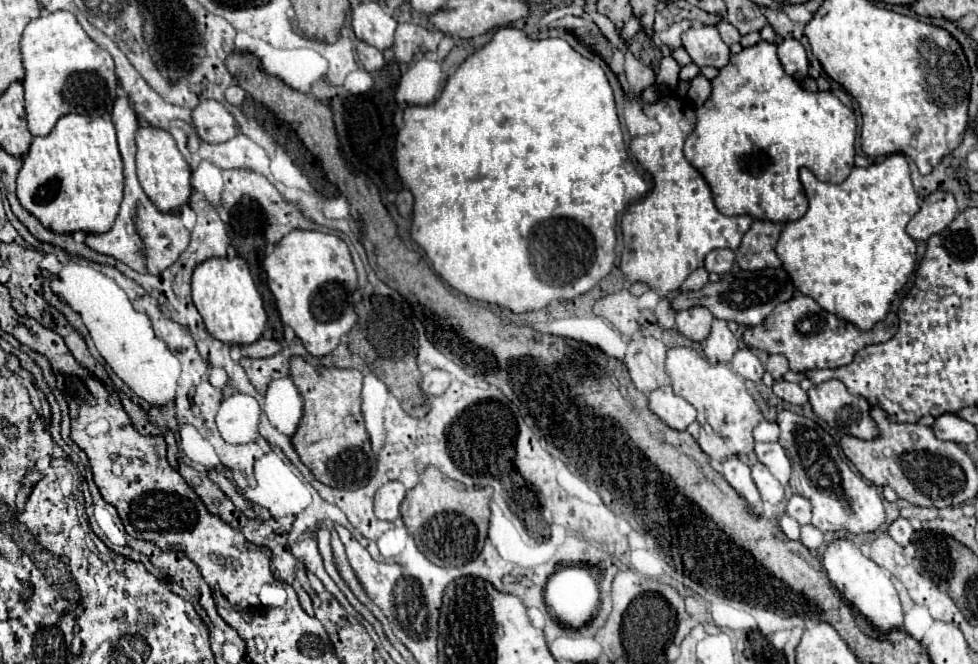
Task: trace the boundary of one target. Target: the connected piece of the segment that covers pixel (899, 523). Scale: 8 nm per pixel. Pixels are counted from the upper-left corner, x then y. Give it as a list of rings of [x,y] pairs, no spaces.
[[[896,518],[894,522],[888,524],[888,534],[902,546],[910,544],[910,538],[914,534],[914,528],[910,526],[910,522],[906,518]]]

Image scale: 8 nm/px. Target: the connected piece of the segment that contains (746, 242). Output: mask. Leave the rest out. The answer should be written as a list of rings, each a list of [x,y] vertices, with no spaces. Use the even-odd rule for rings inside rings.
[[[754,220],[736,250],[738,266],[742,270],[764,270],[770,266],[782,266],[774,252],[780,232],[782,232],[780,222]]]

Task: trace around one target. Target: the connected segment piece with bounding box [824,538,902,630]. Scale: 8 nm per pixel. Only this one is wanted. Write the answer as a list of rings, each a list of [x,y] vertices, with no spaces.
[[[834,538],[824,548],[824,568],[832,584],[842,592],[842,596],[856,608],[860,614],[866,614],[878,630],[902,628],[902,606],[898,592],[890,580],[890,572],[878,566],[872,558],[864,556],[862,550],[850,538]]]

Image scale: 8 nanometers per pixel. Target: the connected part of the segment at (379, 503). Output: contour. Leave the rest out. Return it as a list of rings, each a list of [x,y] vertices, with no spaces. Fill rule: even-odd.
[[[390,480],[382,484],[374,494],[374,514],[380,520],[396,520],[400,516],[400,504],[406,496],[404,484]]]

